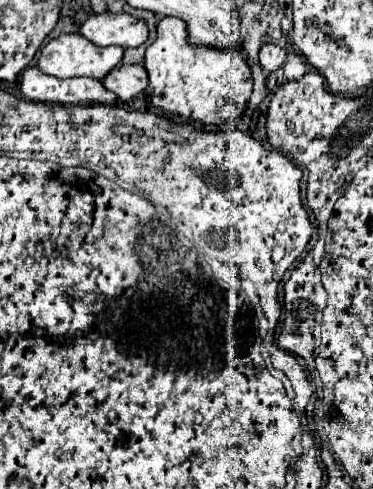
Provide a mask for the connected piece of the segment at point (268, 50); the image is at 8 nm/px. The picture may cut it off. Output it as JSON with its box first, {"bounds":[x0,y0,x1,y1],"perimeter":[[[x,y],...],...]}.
{"bounds":[260,43,286,73],"perimeter":[[[264,43],[260,47],[260,65],[264,71],[268,71],[268,73],[276,71],[284,63],[284,59],[286,59],[286,51],[280,45]]]}

